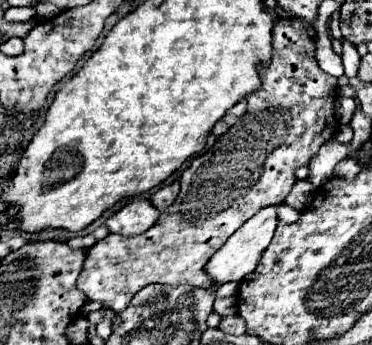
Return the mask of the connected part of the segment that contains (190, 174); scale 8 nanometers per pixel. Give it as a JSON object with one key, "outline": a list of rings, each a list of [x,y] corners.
{"outline":[[[291,17],[279,19],[279,21],[275,23],[275,27],[273,27],[273,57],[271,57],[269,67],[265,67],[265,69],[261,71],[261,79],[263,79],[261,89],[257,89],[255,93],[251,93],[251,95],[247,97],[247,111],[245,111],[245,115],[237,121],[237,125],[231,127],[225,135],[221,135],[221,137],[217,139],[217,143],[215,143],[207,153],[197,155],[197,157],[191,161],[191,165],[183,171],[183,175],[181,175],[181,191],[179,191],[177,199],[173,201],[173,205],[169,205],[169,207],[159,215],[159,219],[155,221],[155,225],[153,225],[151,229],[147,229],[143,235],[137,235],[137,237],[123,237],[123,235],[113,235],[113,233],[109,233],[105,239],[97,241],[97,243],[89,249],[87,259],[85,259],[85,267],[83,267],[83,271],[81,271],[79,279],[77,279],[77,287],[79,287],[89,299],[101,301],[107,311],[119,313],[119,311],[127,309],[127,305],[131,303],[133,295],[135,295],[143,285],[147,285],[147,283],[163,283],[163,285],[183,285],[183,283],[189,283],[189,285],[193,285],[193,287],[209,289],[209,287],[213,287],[213,281],[211,281],[209,273],[205,271],[205,265],[207,265],[207,261],[211,259],[211,255],[227,241],[227,237],[231,237],[231,235],[233,235],[249,217],[253,217],[261,207],[265,207],[265,205],[275,205],[275,203],[283,203],[283,201],[285,201],[285,197],[289,195],[291,187],[293,187],[295,181],[297,181],[295,171],[297,171],[299,167],[303,167],[303,165],[309,165],[311,157],[319,151],[319,147],[321,147],[323,143],[327,143],[327,141],[335,135],[335,131],[337,131],[337,125],[339,125],[339,121],[337,121],[337,117],[335,117],[337,79],[331,77],[331,75],[327,75],[327,73],[323,73],[323,71],[319,69],[319,65],[317,65],[317,61],[315,61],[315,43],[313,43],[313,39],[309,37],[309,33],[307,33],[307,29],[305,29],[305,25],[303,25],[301,21],[299,21],[299,19],[291,19]]]}

